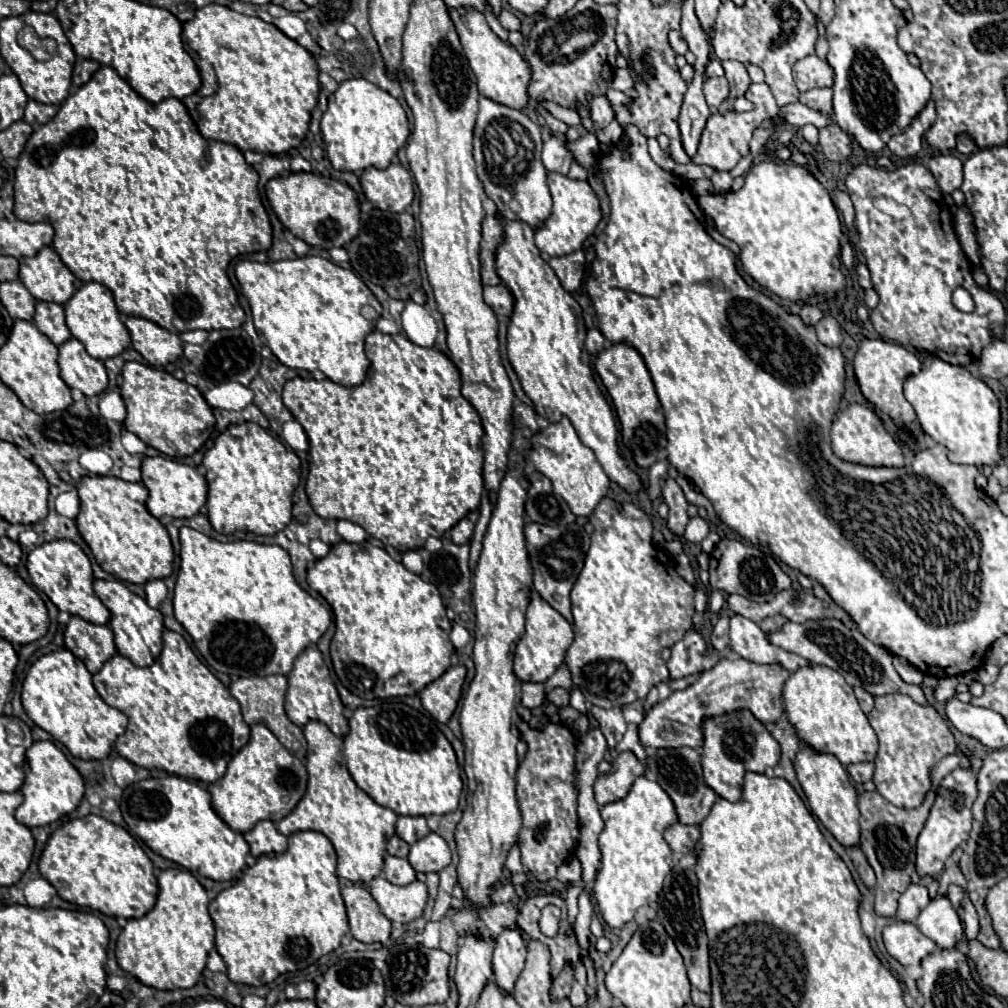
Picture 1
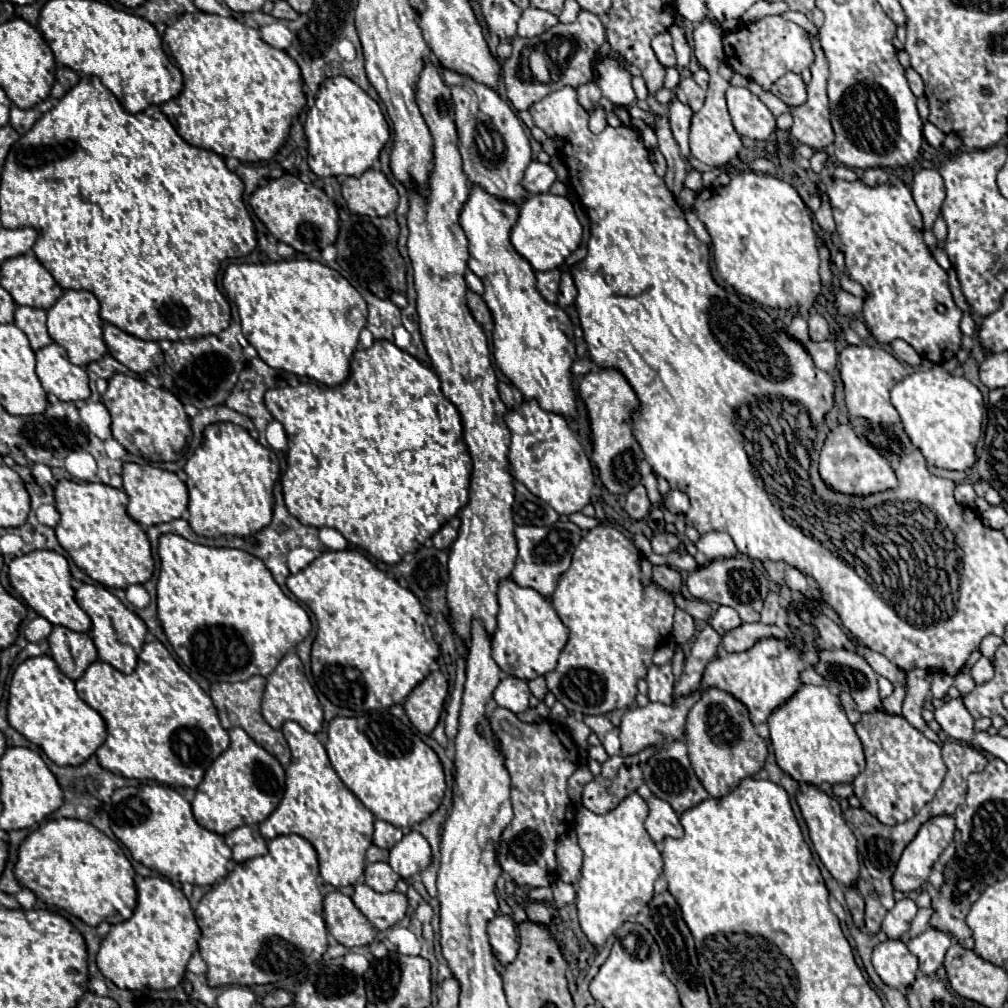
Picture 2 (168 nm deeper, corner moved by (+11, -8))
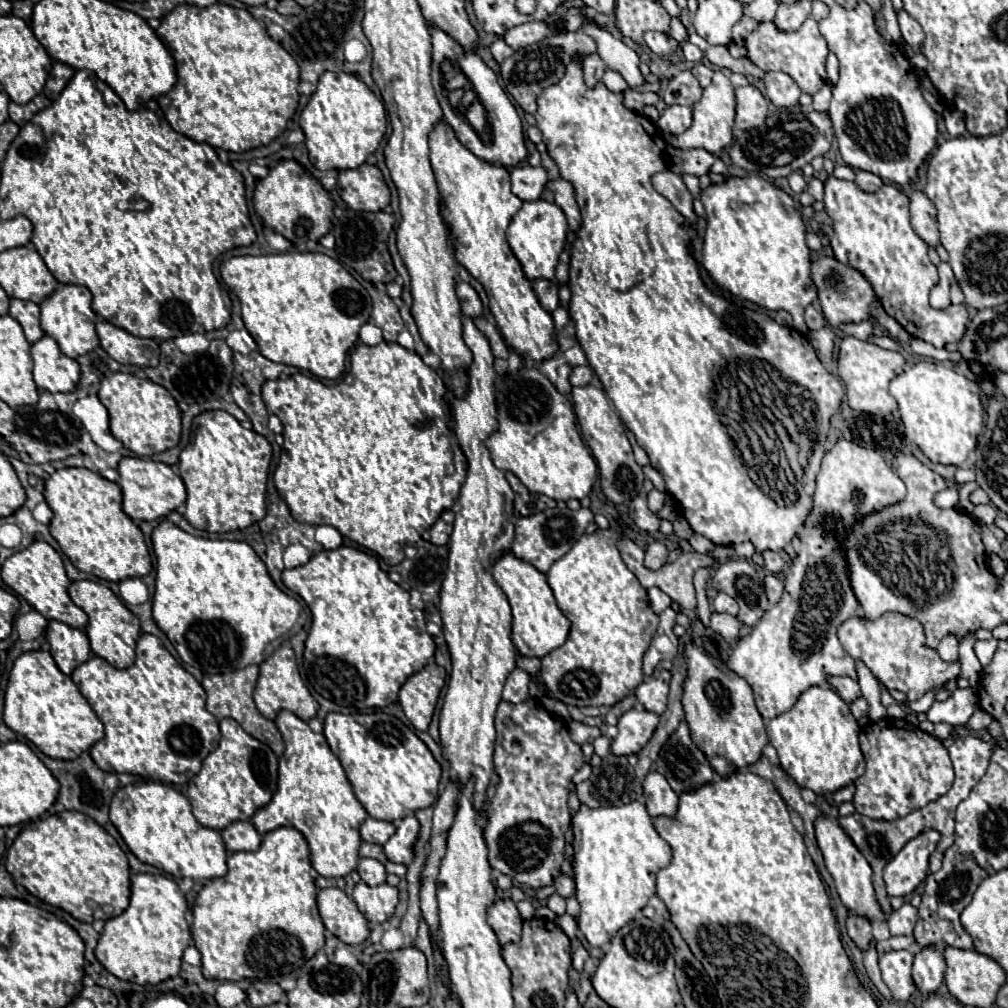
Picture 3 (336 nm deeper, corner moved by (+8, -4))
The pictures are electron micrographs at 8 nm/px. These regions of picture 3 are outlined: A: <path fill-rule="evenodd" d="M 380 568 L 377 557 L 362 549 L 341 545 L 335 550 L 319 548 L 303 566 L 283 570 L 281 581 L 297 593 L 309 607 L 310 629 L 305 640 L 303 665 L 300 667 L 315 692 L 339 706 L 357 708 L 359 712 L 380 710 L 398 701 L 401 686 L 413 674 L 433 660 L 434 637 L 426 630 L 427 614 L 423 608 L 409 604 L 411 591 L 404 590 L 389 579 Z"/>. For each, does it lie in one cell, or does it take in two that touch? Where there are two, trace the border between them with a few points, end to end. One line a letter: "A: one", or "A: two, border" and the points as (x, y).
A: one

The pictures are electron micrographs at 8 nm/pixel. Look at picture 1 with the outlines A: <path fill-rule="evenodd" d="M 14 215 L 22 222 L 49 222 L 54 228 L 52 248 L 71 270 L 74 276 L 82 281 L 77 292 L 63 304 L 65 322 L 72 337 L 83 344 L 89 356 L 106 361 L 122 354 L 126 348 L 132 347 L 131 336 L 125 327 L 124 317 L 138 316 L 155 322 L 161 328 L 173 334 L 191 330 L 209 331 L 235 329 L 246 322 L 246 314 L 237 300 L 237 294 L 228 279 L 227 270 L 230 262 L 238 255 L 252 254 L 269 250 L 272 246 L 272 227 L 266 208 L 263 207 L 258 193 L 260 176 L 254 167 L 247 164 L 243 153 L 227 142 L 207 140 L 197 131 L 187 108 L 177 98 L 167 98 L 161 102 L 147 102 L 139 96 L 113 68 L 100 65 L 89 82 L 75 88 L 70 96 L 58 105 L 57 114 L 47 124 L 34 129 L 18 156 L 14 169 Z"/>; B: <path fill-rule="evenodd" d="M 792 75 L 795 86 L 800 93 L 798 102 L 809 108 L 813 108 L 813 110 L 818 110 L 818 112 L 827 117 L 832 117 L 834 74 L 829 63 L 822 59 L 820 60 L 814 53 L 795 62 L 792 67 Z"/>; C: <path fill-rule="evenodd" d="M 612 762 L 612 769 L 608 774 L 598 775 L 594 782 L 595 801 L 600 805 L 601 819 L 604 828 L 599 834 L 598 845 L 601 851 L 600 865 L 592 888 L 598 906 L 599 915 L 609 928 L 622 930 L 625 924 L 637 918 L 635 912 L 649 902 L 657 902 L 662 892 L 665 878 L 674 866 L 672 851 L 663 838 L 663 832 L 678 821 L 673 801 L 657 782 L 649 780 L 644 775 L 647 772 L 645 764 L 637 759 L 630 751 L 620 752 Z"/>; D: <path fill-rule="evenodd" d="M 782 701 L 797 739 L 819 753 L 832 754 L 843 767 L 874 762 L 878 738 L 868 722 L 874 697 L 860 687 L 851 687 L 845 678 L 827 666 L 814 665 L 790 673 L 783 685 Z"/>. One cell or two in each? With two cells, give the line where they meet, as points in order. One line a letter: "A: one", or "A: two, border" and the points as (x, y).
A: two, border (82, 283), (86, 281), (102, 283), (110, 291), (116, 307), (124, 316)
B: two, border (831, 87), (812, 87), (800, 93)
C: two, border (643, 775), (639, 775), (632, 782), (623, 797), (604, 803), (600, 807)
D: two, border (854, 687), (854, 698), (866, 715)

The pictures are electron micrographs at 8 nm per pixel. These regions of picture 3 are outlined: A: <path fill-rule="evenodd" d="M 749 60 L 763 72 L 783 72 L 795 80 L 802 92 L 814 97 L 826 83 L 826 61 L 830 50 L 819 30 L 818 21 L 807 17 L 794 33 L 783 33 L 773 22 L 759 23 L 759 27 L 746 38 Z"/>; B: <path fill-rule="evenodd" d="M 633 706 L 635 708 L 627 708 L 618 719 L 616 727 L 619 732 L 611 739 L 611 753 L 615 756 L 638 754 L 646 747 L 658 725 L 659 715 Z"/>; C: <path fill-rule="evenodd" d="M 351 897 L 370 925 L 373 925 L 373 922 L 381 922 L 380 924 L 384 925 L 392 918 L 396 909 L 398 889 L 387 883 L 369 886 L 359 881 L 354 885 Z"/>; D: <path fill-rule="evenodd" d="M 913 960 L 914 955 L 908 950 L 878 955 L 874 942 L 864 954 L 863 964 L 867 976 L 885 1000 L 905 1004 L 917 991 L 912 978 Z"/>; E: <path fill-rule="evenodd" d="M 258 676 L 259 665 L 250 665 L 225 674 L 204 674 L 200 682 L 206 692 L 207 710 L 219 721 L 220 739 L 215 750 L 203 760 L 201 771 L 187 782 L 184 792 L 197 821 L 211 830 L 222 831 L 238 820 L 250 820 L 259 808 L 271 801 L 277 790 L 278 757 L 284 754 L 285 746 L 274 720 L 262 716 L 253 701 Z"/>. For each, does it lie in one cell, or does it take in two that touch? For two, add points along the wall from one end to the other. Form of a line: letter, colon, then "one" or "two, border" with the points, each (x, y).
A: one
B: one
C: one
D: two, border (878, 955), (877, 965), (880, 976), (890, 991), (892, 1000)
E: two, border (219, 721), (223, 717), (232, 717), (248, 733), (265, 743), (278, 756)

